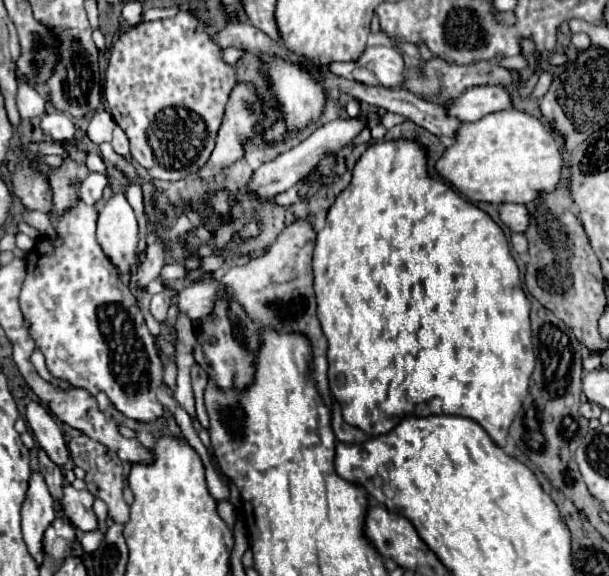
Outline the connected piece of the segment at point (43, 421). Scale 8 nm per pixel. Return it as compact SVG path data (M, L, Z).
M29 402L27 404L27 426L33 432L35 440L41 444L41 448L49 454L49 458L63 466L69 460L69 448L63 440L61 428L51 416L51 412L41 404L41 402Z

